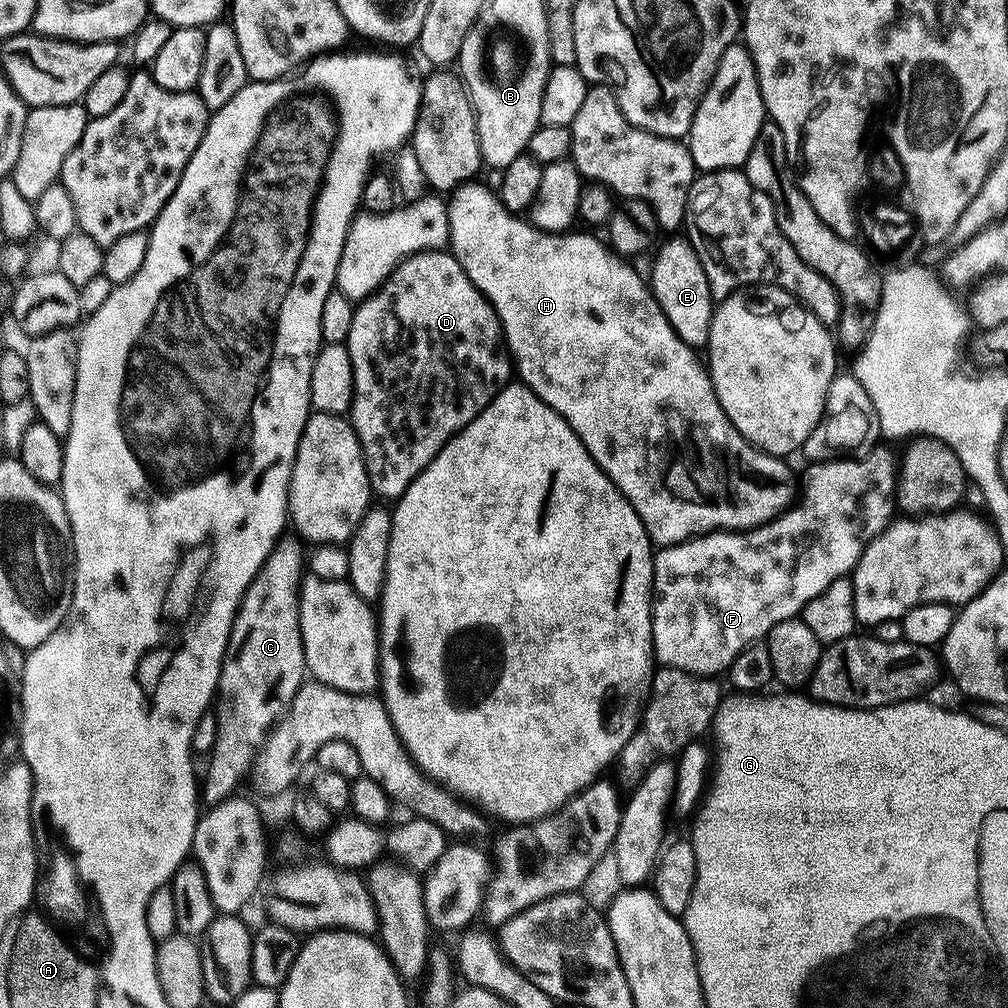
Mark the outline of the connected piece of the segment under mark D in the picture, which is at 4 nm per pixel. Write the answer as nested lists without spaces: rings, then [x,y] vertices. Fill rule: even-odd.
[[[448,250],[416,252],[412,256],[407,256],[372,295],[355,305],[355,310],[354,322],[350,326],[350,334],[346,341],[354,370],[350,423],[362,446],[364,465],[372,483],[373,493],[377,497],[385,496],[389,502],[392,502],[408,489],[410,482],[414,482],[414,478],[418,478],[418,474],[422,474],[422,470],[426,470],[426,466],[430,466],[430,462],[440,453],[442,446],[446,446],[446,442],[450,442],[450,438],[454,438],[465,426],[474,422],[474,418],[478,418],[478,414],[482,414],[482,410],[486,410],[489,402],[504,389],[505,384],[509,383],[510,356],[506,351],[500,319],[493,310],[492,303],[476,289],[474,282],[470,282],[466,270],[462,270],[460,263]]]

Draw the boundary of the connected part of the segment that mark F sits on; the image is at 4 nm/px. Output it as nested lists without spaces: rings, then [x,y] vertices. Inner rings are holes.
[[[877,446],[859,458],[841,458],[839,460],[826,460],[812,462],[807,465],[804,472],[804,488],[802,484],[802,499],[795,506],[789,507],[780,513],[775,520],[769,520],[758,528],[750,528],[743,532],[740,530],[717,530],[702,536],[694,536],[681,542],[661,547],[652,558],[652,655],[657,665],[666,668],[677,668],[683,672],[692,672],[696,676],[716,678],[727,673],[728,667],[738,658],[738,654],[748,644],[763,641],[771,628],[778,626],[778,622],[799,617],[804,607],[830,582],[848,576],[856,563],[860,561],[862,546],[875,538],[884,528],[888,527],[894,516],[894,497],[896,495],[897,461],[883,446]]]

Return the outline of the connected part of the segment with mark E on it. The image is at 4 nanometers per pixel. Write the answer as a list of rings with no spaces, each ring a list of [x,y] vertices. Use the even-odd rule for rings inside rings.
[[[688,239],[668,240],[664,245],[662,244],[655,249],[656,257],[652,260],[652,280],[650,276],[652,296],[658,302],[662,314],[666,314],[666,318],[678,334],[678,338],[682,338],[682,342],[689,344],[693,350],[703,349],[708,343],[710,322],[714,311],[714,301],[710,294],[710,282],[706,278],[706,270],[702,270],[702,262],[698,262],[698,254],[694,254],[694,246]]]

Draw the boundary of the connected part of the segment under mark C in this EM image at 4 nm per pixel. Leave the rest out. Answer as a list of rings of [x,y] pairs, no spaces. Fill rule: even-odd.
[[[281,535],[240,599],[240,608],[224,651],[218,695],[214,700],[216,745],[210,753],[212,761],[208,764],[208,773],[202,776],[205,805],[220,804],[235,793],[232,791],[249,773],[260,745],[280,717],[291,708],[296,691],[305,683],[300,633],[300,582],[305,575],[305,545],[295,535]]]

